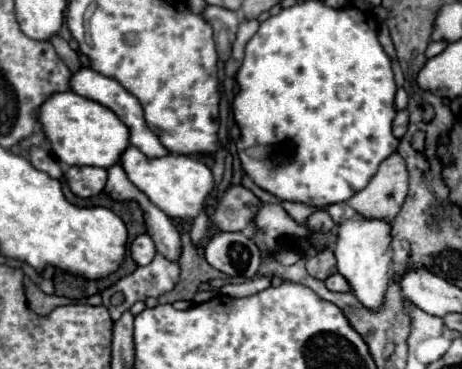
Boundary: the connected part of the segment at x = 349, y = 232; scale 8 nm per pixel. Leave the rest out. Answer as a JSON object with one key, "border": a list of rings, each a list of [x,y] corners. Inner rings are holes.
{"border":[[[359,214],[343,220],[337,228],[335,258],[339,274],[349,280],[359,302],[371,310],[377,310],[383,304],[383,294],[391,282],[391,224],[377,218],[363,218]]]}

